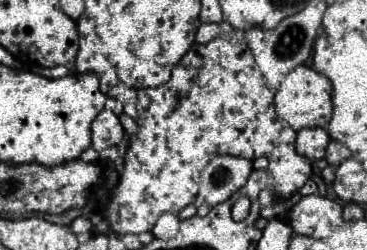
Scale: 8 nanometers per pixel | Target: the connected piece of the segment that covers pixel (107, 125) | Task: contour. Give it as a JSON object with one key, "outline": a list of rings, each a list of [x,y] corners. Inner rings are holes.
{"outline":[[[101,111],[93,123],[91,123],[91,137],[93,137],[93,149],[101,151],[105,147],[117,145],[123,139],[123,127],[113,111]]]}

